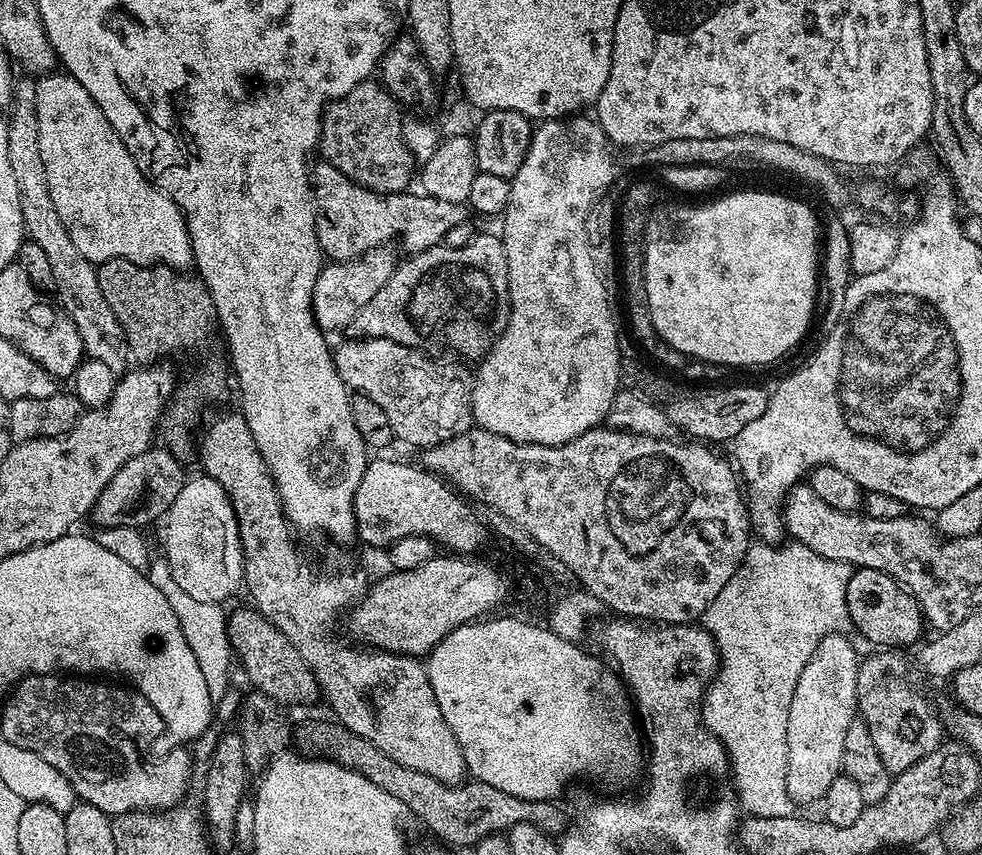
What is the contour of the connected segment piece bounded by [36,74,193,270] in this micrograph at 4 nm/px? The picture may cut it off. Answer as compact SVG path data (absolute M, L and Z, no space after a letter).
M49 74L36 84L38 149L41 151L42 165L45 167L46 186L49 188L50 198L53 199L54 210L58 212L58 218L61 219L62 225L69 232L69 236L75 246L91 262L113 260L117 256L123 260L133 260L135 264L164 264L168 268L175 268L177 270L187 269L193 263L192 243L188 237L188 228L184 224L184 216L178 210L178 206L165 192L155 188L144 177L142 170L138 170L130 150L126 150L122 138L118 138L118 134L110 126L110 122L106 122L106 114L102 114L102 110L92 101L88 91L72 76L67 74L56 75Z

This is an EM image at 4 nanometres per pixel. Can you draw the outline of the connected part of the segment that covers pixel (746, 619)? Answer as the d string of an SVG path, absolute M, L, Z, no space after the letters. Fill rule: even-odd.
M752 542L748 546L748 555L744 557L742 565L742 580L744 576L744 585L740 585L739 579L731 582L720 591L718 598L710 602L710 606L702 617L702 627L705 632L712 635L712 641L716 644L718 653L718 678L708 685L704 694L704 703L702 705L702 723L712 735L720 740L721 744L728 752L728 763L730 765L731 775L736 775L736 792L740 795L738 804L741 809L746 809L749 816L761 816L762 818L782 818L791 816L794 812L794 803L787 790L787 712L790 710L790 702L794 697L795 686L798 685L799 675L805 669L807 662L818 644L822 642L827 635L836 633L847 633L852 628L852 619L846 606L846 586L850 582L854 568L851 564L844 564L840 560L831 560L822 558L822 554L814 554L804 544L788 542L785 548L776 548L772 542Z

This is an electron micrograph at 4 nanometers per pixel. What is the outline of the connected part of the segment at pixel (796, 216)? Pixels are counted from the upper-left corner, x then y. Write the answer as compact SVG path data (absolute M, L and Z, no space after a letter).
M732 192L729 196L720 196L717 200L710 201L709 204L698 205L697 208L664 208L661 212L653 211L645 234L643 260L645 292L648 295L649 314L652 316L657 337L661 341L664 339L668 343L667 347L669 349L680 350L682 354L692 360L705 360L710 363L724 363L733 366L739 366L739 364L772 364L779 356L786 355L808 332L808 323L811 322L812 311L816 308L816 216L800 200L791 200L788 196L779 196L776 192Z

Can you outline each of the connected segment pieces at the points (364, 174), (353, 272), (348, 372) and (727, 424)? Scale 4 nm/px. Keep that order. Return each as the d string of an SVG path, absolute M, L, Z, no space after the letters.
M365 82L354 86L354 90L350 90L350 94L339 96L337 100L331 101L328 107L324 109L324 121L320 124L320 142L318 145L319 155L324 155L323 159L330 166L334 166L338 170L342 170L342 174L346 174L346 178L350 178L355 184L360 184L364 188L369 188L372 192L381 194L400 194L405 191L404 188L412 180L412 166L414 167L414 159L408 150L407 142L403 136L403 119L400 114L401 105L397 103L393 96L388 93L387 88L381 86L379 83Z
M372 248L354 260L328 262L321 267L312 295L312 316L325 333L331 334L335 328L347 329L354 314L358 314L358 310L362 310L362 306L382 290L382 286L386 286L398 263L398 257L388 251L392 250Z
M352 338L334 352L336 369L342 382L353 393L370 398L382 406L386 418L390 418L392 435L397 441L405 440L417 450L432 448L435 444L444 444L473 427L472 393L469 381L454 373L444 373L432 360L424 357L425 353L418 348L407 348L393 340L365 340Z
M708 386L703 390L705 392L692 392L689 396L684 394L677 395L676 399L669 400L666 405L666 415L669 425L673 429L676 428L680 432L685 432L688 436L693 436L693 441L708 442L704 440L728 440L735 441L736 435L746 426L750 426L750 422L754 422L754 418L762 418L762 414L768 405L769 393L763 392L760 388L726 388L730 386Z

